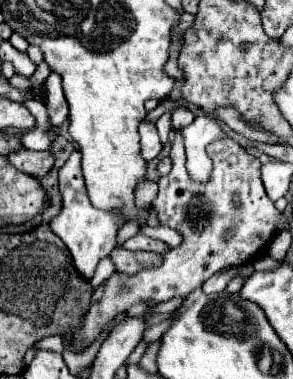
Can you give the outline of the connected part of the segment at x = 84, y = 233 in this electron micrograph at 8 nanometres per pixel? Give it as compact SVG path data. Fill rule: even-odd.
M74 151L68 157L68 161L64 163L64 167L60 167L58 187L60 187L60 195L62 195L62 209L56 217L52 217L50 229L70 249L72 259L74 259L74 267L78 269L78 273L84 275L86 279L92 279L100 259L108 257L108 253L116 247L118 229L126 223L126 217L120 211L102 211L102 209L96 209L90 203L90 199L86 195L86 185L84 185L84 175L82 175L80 161L82 161L82 153Z

